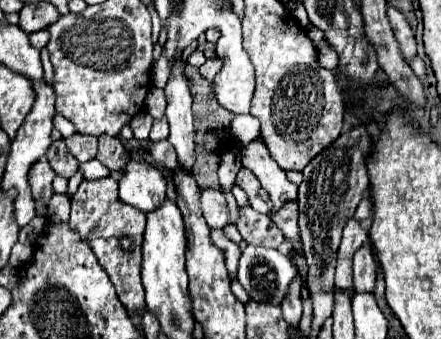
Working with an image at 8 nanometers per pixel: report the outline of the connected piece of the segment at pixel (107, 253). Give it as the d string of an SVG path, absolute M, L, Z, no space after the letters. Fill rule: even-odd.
M103 177L103 179L93 179L87 181L83 179L77 193L71 197L71 219L69 219L69 229L77 231L79 237L93 249L95 257L99 259L101 267L107 271L109 279L113 281L119 301L129 313L143 313L145 311L145 291L141 285L141 243L143 243L143 233L145 233L145 215L139 209L133 209L131 205L123 203L117 195L119 183L113 177Z

